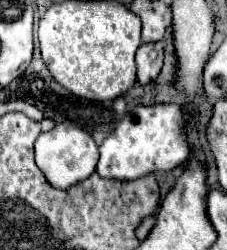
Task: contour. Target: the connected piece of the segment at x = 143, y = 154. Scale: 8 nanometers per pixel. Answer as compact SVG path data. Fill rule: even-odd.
M154 104L154 106L134 106L116 126L114 134L110 134L100 144L100 160L96 172L104 178L118 178L118 180L134 180L144 174L152 172L166 172L186 162L190 154L186 134L184 134L184 118L182 108L178 104Z

